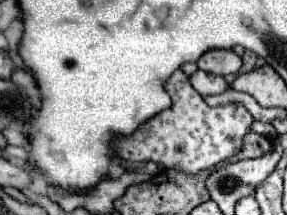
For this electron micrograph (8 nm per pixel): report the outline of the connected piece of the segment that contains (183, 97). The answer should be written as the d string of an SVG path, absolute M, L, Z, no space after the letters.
M177 70L169 82L167 92L173 98L173 106L169 110L163 110L161 114L153 116L149 122L145 122L137 132L129 138L121 138L117 142L117 152L121 160L127 162L155 162L165 168L185 172L185 174L197 174L205 168L213 168L215 164L235 156L241 146L245 134L251 132L253 118L241 104L227 104L211 108L205 104L203 96L191 86L189 76L183 70Z

